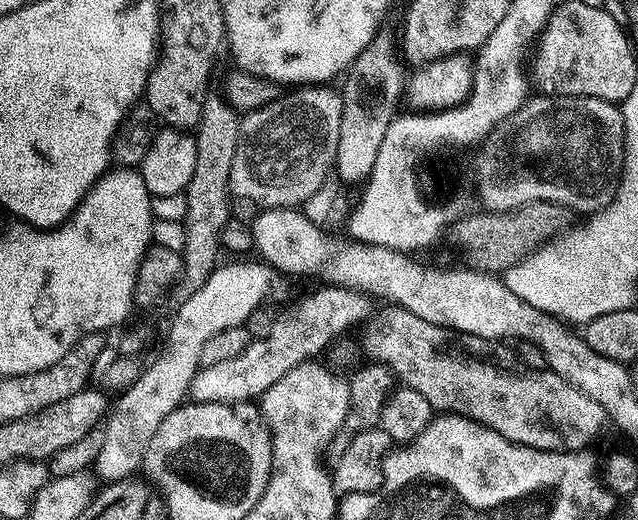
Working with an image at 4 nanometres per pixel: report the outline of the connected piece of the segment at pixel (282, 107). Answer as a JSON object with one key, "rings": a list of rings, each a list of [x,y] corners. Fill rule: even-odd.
{"rings":[[[324,83],[298,87],[274,103],[241,116],[238,151],[234,151],[228,184],[233,198],[253,201],[264,209],[295,209],[329,184],[338,155],[344,98],[328,88],[332,87]]]}

